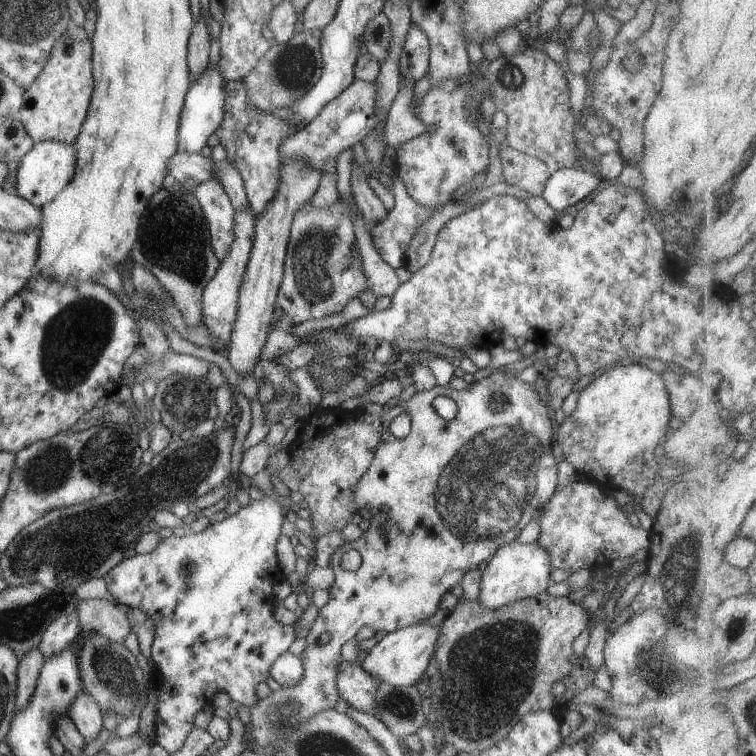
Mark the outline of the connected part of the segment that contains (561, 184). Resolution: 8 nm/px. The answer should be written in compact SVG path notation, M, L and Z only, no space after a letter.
M564 167L550 174L540 196L553 211L561 212L585 198L600 181L589 171Z

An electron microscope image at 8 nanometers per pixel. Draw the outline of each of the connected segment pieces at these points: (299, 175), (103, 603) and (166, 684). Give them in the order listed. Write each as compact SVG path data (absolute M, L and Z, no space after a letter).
M301 162L281 163L280 182L274 198L266 205L263 213L256 215L252 248L238 287L236 320L231 328L226 356L230 367L239 377L250 375L266 342L284 274L283 264L292 217L316 192L319 175Z
M81 599L75 614L81 633L96 633L108 642L122 644L130 633L127 616L107 600Z
M275 490L261 491L261 498L251 500L247 505L240 507L235 514L227 515L221 521L210 523L204 530L199 533L186 534L182 538L176 538L171 535L169 538L162 539L159 545L149 553L136 553L133 558L125 558L116 566L113 566L107 574L103 576L107 591L113 599L128 609L140 610L147 614L153 621L153 642L151 644L151 666L155 673L155 681L160 691L155 708L155 735L154 740L169 755L174 754L183 746L187 734L194 728L192 724L197 712L203 709L205 704L211 703L214 695L223 691L229 695L231 701L243 705L245 708L253 707L257 702L255 694L256 686L264 682L269 676L271 664L281 655L284 654L291 643L296 639L294 628L291 625L278 624L270 612L270 602L272 601L271 587L285 579L278 568L275 544L279 539L281 524L286 520L285 505L286 499L277 495Z

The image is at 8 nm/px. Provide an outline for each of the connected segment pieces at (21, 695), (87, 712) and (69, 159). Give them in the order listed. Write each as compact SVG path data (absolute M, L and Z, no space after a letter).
M37 647L26 651L17 662L16 667L16 710L27 705L33 693L35 682L44 659Z
M83 690L71 703L68 718L86 742L95 739L102 730L102 713Z
M40 141L34 143L17 163L16 195L41 209L69 183L70 177L73 176L76 155L72 144L64 144L60 141Z

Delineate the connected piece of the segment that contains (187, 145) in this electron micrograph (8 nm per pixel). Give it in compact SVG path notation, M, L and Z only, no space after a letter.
M216 64L210 66L200 75L186 93L178 121L176 148L187 153L199 153L206 146L209 136L217 129L222 120L223 84Z

